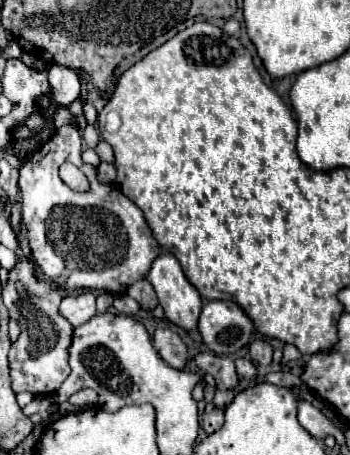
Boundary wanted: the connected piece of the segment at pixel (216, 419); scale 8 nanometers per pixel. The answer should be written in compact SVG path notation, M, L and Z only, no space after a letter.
M214 407L206 417L204 417L204 431L210 435L210 433L214 433L214 431L218 431L220 427L222 427L222 423L224 423L224 409L218 409L218 407Z

